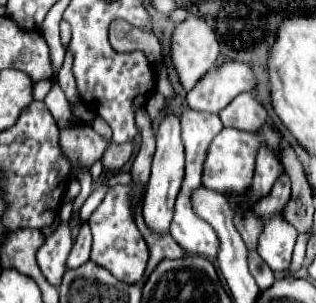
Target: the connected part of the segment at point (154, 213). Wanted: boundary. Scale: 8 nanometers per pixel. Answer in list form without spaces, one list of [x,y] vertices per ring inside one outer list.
[[[167,115],[163,123],[159,125],[157,133],[157,151],[151,165],[151,179],[147,185],[147,193],[143,199],[143,217],[147,227],[157,235],[167,235],[173,219],[173,207],[175,199],[179,195],[181,183],[183,183],[183,167],[185,167],[185,155],[183,155],[183,143],[181,143],[181,125],[179,119],[173,115]]]

